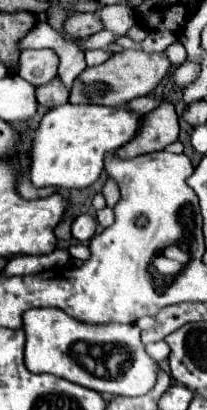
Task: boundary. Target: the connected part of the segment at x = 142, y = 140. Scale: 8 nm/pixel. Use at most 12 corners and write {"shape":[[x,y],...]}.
{"shape":[[170,100],[144,116],[134,140],[116,150],[136,158],[164,150],[178,138]]}

